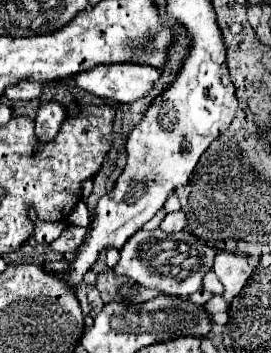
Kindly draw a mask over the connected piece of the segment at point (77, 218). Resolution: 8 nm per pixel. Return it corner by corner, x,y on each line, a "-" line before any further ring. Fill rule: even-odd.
80,201
78,205
72,211
72,215
69,215
66,219
71,225
80,225
80,227
88,227
90,223
90,215
88,215
88,209
86,205

